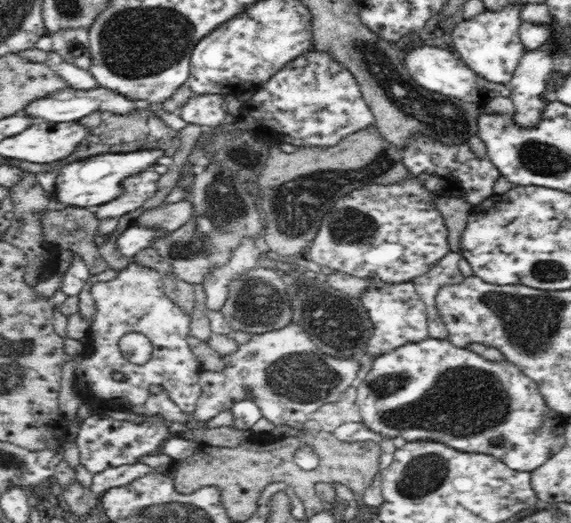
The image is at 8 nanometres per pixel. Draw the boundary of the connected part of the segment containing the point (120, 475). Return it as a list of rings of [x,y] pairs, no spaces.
[[[139,461],[132,465],[109,467],[93,475],[90,490],[94,494],[99,495],[99,497],[102,497],[103,493],[106,493],[108,489],[128,485],[136,478],[144,477],[154,472],[157,472],[155,467],[140,463]]]

